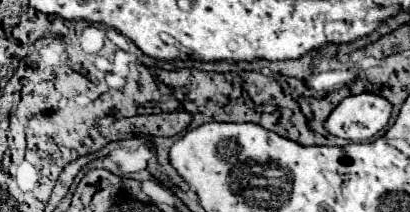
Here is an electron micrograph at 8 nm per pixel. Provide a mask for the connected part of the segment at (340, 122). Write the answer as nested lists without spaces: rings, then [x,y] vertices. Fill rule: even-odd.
[[[361,93],[343,99],[329,119],[325,129],[347,141],[365,141],[379,133],[391,115],[391,103],[373,93]]]

